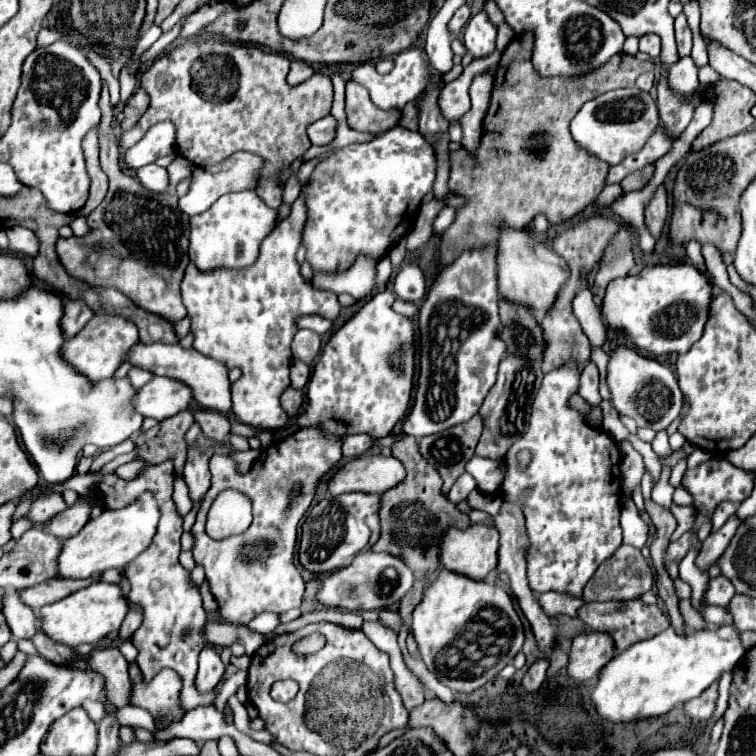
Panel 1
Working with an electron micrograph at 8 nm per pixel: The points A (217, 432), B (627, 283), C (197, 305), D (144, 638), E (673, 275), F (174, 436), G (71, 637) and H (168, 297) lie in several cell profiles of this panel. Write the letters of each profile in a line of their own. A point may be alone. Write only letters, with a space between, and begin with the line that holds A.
A
B E
C
D
F
G
H

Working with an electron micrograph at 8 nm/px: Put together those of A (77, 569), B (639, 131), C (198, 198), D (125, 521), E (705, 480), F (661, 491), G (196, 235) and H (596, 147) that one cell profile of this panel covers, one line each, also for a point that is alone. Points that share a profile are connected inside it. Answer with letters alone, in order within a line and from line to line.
A D
B H
C
E
F
G

